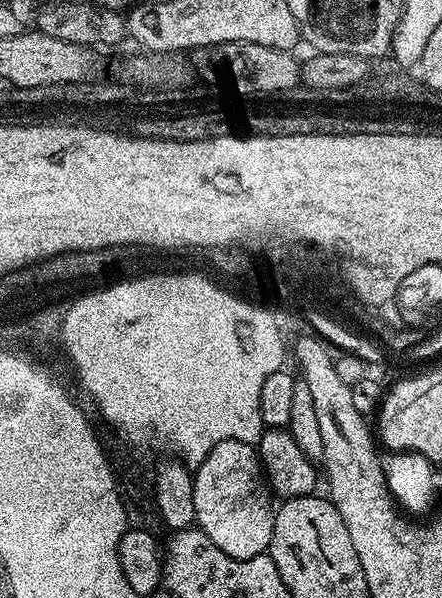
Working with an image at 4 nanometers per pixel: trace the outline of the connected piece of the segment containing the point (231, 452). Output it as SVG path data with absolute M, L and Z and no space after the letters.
M224 440L208 452L208 456L193 471L194 475L194 516L197 529L202 530L224 552L233 558L255 558L267 553L274 531L275 503L264 477L262 463L259 462L257 449L249 442Z

